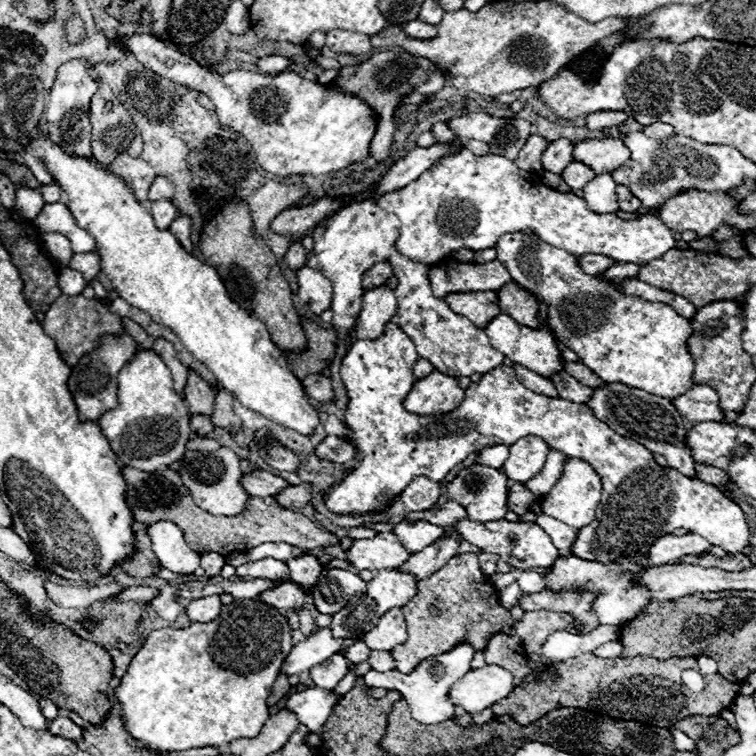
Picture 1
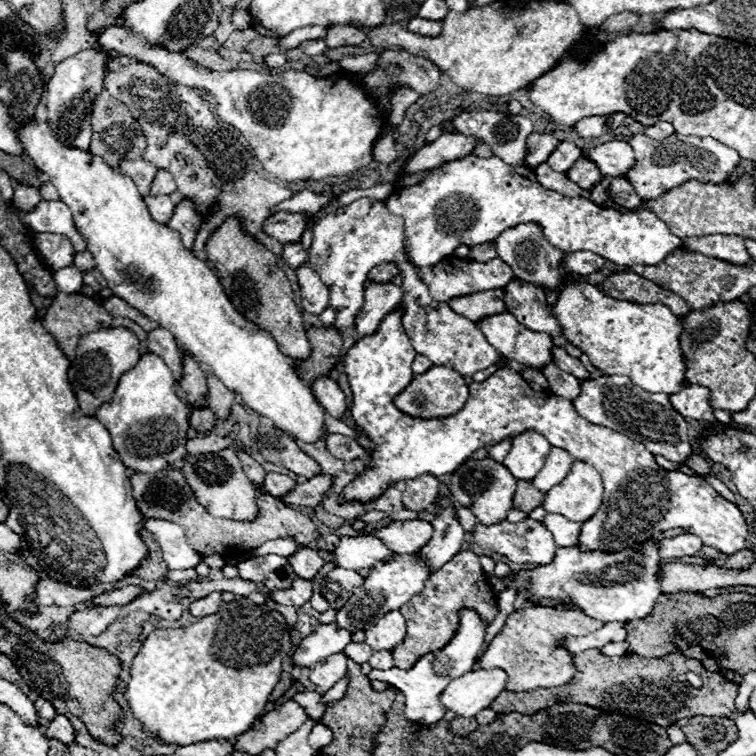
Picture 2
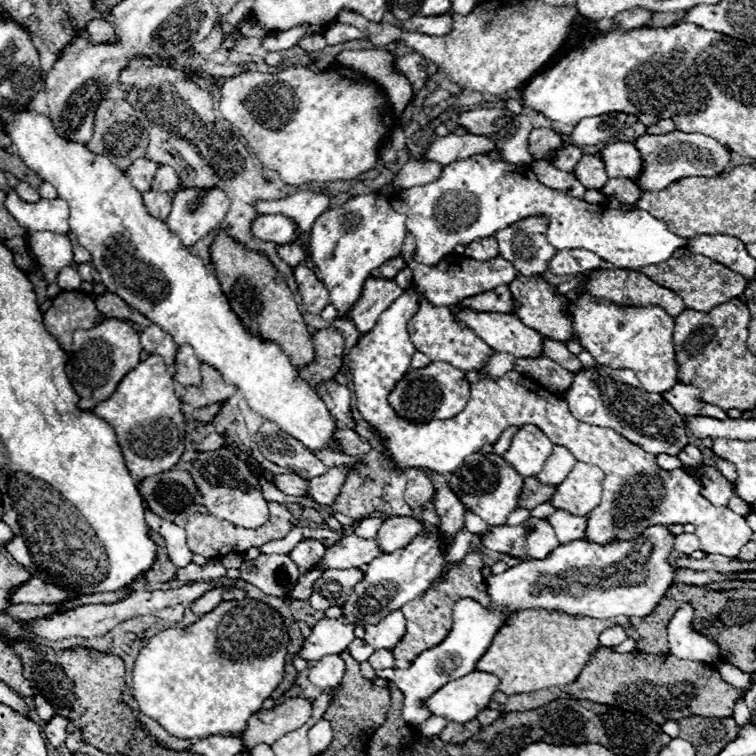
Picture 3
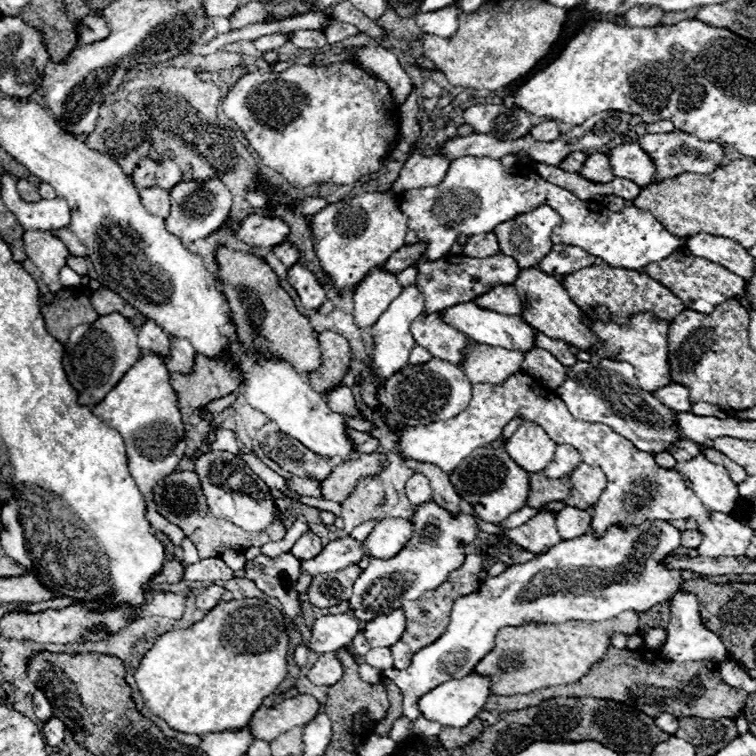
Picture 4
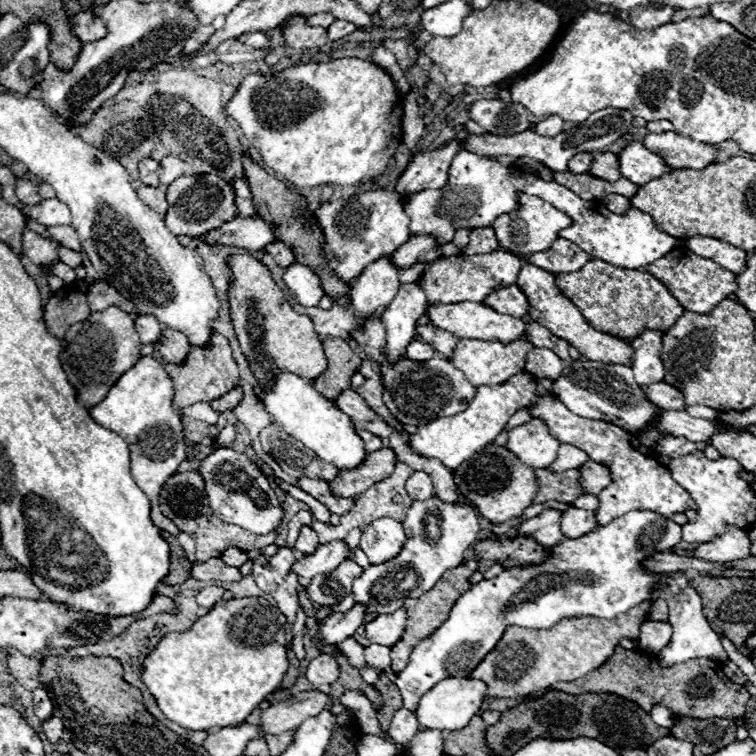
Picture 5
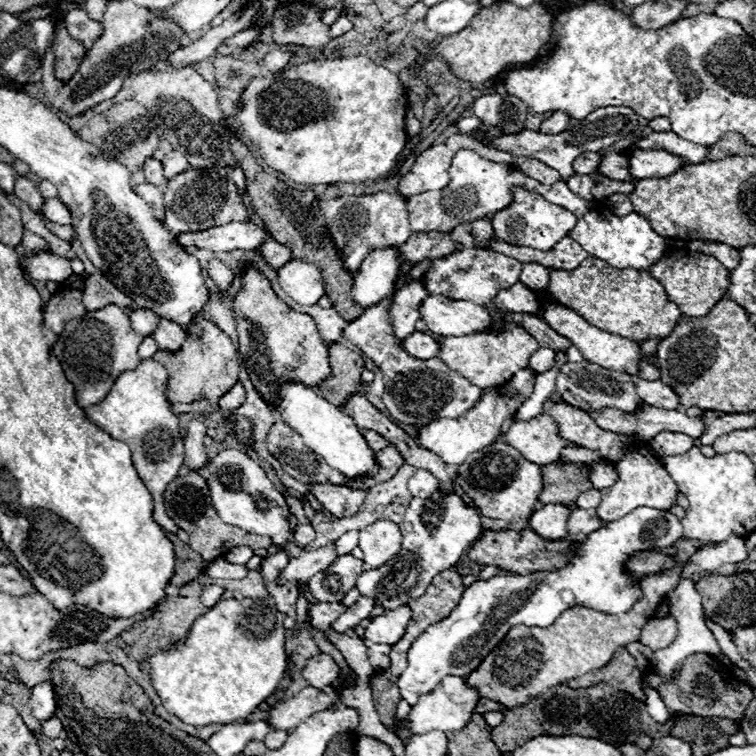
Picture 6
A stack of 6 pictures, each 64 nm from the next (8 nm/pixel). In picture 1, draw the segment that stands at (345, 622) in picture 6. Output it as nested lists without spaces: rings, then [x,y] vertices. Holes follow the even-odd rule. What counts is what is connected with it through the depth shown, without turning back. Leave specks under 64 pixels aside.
[[[320,628],[292,648],[288,660],[284,660],[284,664],[282,664],[282,672],[292,676],[292,674],[300,674],[304,670],[310,670],[312,666],[320,664],[328,656],[336,654],[342,648],[342,644],[344,644],[344,640],[334,638],[330,628]]]

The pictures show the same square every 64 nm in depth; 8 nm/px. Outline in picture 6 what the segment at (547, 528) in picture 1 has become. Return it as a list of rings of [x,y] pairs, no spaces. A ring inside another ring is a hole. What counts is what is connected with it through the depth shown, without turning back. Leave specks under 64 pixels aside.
[[[574,508],[572,510],[572,516],[570,516],[570,532],[580,532],[580,536],[586,536],[586,534],[592,534],[596,530],[600,530],[604,526],[604,522],[598,518],[596,510],[594,508]]]

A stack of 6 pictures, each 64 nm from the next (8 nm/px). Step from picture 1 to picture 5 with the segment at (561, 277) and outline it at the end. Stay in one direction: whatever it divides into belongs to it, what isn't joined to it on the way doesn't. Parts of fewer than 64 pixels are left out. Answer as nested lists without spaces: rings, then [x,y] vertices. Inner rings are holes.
[[[520,196],[520,208],[512,212],[512,216],[502,216],[500,220],[494,220],[492,228],[496,232],[496,238],[500,242],[500,248],[510,250],[514,254],[532,254],[532,252],[546,252],[552,242],[558,238],[560,230],[568,228],[572,220],[554,208],[552,204],[536,198],[536,196]],[[648,330],[640,334],[636,340],[630,340],[634,348],[632,364],[634,364],[634,378],[642,384],[654,384],[664,380],[664,366],[660,360],[662,352],[662,332]]]

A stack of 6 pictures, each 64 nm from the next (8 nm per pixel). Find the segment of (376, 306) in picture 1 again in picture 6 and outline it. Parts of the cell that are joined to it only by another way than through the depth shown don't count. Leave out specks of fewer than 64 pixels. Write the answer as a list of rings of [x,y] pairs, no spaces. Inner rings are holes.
[[[396,248],[372,250],[364,258],[364,264],[358,268],[358,272],[354,274],[352,296],[356,304],[370,308],[382,298],[390,296],[398,268],[400,268],[400,258]]]

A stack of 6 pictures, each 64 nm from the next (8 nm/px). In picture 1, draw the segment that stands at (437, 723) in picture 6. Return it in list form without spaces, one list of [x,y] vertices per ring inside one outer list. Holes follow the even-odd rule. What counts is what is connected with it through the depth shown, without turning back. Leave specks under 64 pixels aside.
[[[496,664],[474,668],[452,684],[448,700],[452,700],[454,706],[464,708],[468,714],[474,714],[508,696],[512,690],[512,680],[512,674]]]

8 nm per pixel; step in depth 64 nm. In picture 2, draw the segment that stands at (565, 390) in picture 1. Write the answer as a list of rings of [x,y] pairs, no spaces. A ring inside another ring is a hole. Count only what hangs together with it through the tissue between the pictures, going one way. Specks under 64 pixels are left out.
[[[554,362],[538,368],[540,374],[544,374],[544,378],[548,380],[548,388],[550,392],[554,392],[556,396],[562,396],[566,400],[574,400],[578,394],[580,394],[580,388],[578,388],[578,380],[572,376],[572,374],[566,374],[564,370],[560,370]]]

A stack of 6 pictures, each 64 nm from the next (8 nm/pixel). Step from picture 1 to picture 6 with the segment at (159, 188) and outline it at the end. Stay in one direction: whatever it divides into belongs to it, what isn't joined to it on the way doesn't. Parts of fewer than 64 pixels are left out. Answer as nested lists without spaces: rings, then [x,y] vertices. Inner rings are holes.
[[[178,150],[168,152],[168,154],[162,158],[162,166],[164,166],[164,176],[166,176],[166,178],[172,178],[172,176],[176,176],[176,174],[180,174],[180,172],[184,172],[184,170],[190,168],[186,156],[184,156],[182,152],[178,152]]]

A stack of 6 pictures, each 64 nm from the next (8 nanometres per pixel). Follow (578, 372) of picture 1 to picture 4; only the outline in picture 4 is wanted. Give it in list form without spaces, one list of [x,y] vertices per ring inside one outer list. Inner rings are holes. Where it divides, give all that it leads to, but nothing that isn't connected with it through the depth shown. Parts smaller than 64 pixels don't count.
[[[536,332],[536,348],[544,348],[544,350],[552,352],[564,366],[574,366],[576,364],[576,356],[570,352],[570,346],[566,342],[544,336],[542,332]]]

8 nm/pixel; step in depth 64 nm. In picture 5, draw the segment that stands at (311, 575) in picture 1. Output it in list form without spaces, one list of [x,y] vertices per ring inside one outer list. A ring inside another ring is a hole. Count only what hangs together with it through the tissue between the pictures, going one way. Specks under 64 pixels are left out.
[[[302,526],[294,548],[298,548],[298,550],[304,552],[304,554],[312,554],[312,552],[316,550],[316,546],[318,546],[318,536],[316,536],[316,532],[314,532],[310,526]]]

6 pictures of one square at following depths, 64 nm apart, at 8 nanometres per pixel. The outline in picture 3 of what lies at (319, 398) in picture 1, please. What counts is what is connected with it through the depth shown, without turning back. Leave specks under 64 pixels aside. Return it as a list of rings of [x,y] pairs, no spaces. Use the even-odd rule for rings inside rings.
[[[326,382],[326,384],[320,384],[316,388],[316,392],[324,400],[324,404],[332,412],[332,416],[336,416],[348,428],[356,426],[356,422],[352,418],[352,408],[350,408],[352,394],[350,394],[350,390],[346,386],[342,386],[338,382]]]

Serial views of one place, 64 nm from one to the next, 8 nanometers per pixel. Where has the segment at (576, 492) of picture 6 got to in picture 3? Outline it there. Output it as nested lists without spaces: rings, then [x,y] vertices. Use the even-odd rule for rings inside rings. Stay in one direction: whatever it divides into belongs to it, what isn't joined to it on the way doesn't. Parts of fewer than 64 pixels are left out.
[[[536,476],[532,478],[526,478],[524,480],[524,490],[522,490],[522,496],[520,496],[520,508],[526,508],[526,510],[532,510],[536,508],[538,504],[550,500],[556,492],[556,484],[552,486],[546,486],[542,484]]]

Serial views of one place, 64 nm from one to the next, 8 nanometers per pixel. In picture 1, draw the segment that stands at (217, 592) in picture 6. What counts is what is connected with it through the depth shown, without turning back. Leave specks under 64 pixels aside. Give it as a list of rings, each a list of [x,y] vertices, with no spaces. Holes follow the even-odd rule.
[[[206,596],[200,600],[192,600],[192,604],[188,604],[186,614],[192,622],[210,622],[218,616],[222,608],[220,596]]]

